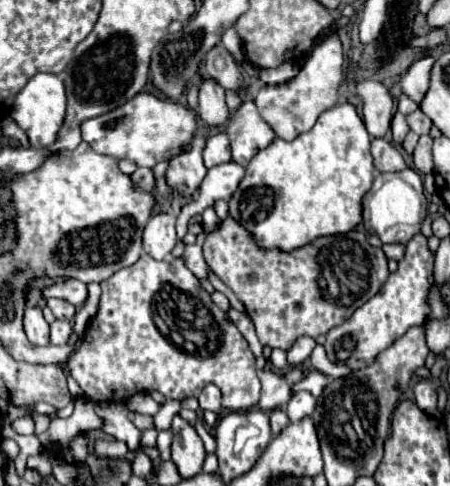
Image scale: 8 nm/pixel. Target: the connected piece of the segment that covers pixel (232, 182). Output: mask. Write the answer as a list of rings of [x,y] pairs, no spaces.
[[[228,161],[222,165],[216,165],[208,169],[202,185],[200,185],[200,195],[196,201],[190,201],[188,205],[182,207],[182,211],[177,217],[176,231],[179,240],[183,240],[186,235],[186,225],[192,215],[202,213],[206,207],[214,205],[218,199],[230,199],[232,193],[238,189],[238,183],[244,177],[244,167],[238,165],[236,161]]]

